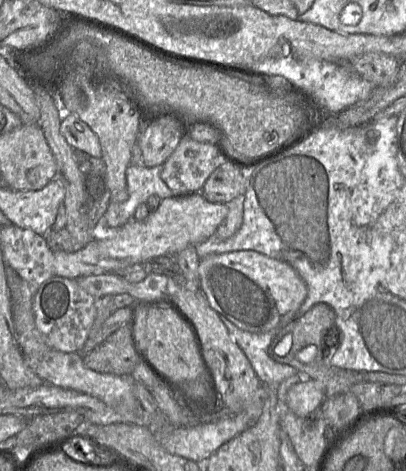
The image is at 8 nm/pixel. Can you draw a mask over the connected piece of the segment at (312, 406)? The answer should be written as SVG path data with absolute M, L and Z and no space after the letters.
M315 380L291 386L286 396L289 409L301 418L314 416L324 400L324 385Z

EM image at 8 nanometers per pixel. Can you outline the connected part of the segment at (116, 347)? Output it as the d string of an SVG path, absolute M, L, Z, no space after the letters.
M131 322L110 334L103 342L83 355L84 364L94 371L113 375L131 375L136 365L143 362L147 366L148 359L136 347L133 339Z

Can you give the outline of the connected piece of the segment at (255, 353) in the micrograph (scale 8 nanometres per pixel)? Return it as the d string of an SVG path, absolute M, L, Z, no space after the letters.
M220 315L230 337L242 349L255 373L264 385L279 385L283 380L298 373L294 367L273 360L268 348L275 337L275 330L254 333L240 329Z

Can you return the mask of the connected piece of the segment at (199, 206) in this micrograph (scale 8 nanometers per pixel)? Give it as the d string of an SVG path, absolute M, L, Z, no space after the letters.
M201 193L177 195L162 199L158 208L144 220L139 221L131 218L118 228L98 227L98 223L96 223L93 228L93 239L98 240L103 252L111 258L142 263L154 257L175 256L186 247L196 246L209 239L215 235L216 230L227 214L227 204L210 202Z

